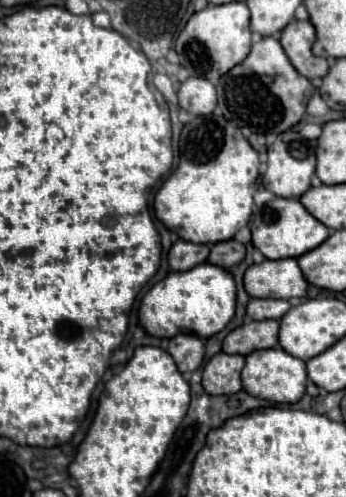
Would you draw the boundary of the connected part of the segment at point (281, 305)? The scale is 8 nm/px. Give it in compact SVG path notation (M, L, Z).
M250 300L246 314L250 320L280 320L286 312L290 310L290 302L288 300Z

